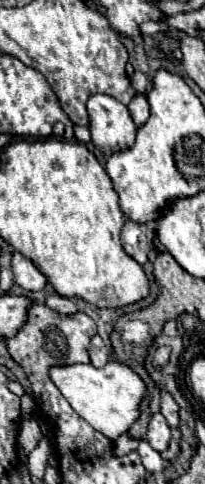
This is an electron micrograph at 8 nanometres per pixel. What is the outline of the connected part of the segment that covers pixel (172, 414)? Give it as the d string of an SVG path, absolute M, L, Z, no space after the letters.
M162 393L160 413L166 417L166 421L168 421L168 425L170 425L172 429L178 427L178 405L176 405L176 401L174 401L168 393Z

